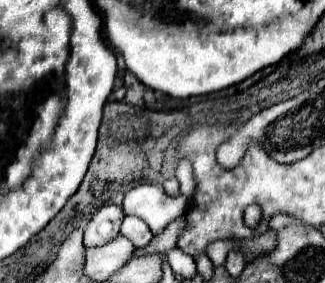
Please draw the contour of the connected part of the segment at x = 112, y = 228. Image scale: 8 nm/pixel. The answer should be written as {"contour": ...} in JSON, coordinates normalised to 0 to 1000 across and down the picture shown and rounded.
{"contour":[[[326,724],[314,731],[283,781],[265,795],[258,816],[258,866],[289,873],[289,866],[326,866],[345,845],[363,837],[369,795],[375,795],[382,753],[369,746],[363,724]]]}

